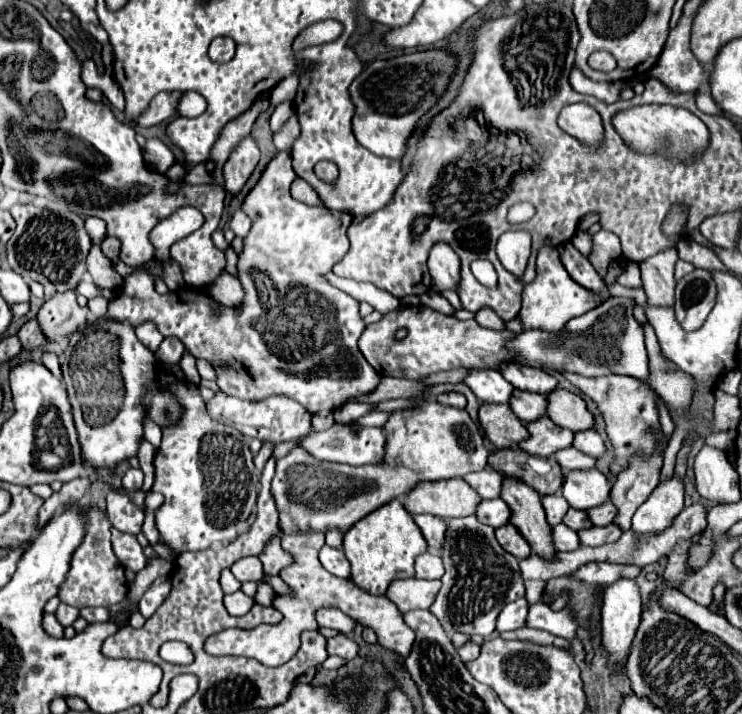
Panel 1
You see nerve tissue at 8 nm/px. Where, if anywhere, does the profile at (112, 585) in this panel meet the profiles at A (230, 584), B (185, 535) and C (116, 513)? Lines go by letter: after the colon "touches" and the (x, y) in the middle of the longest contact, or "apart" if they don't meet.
A: apart
B: apart
C: touches (108, 519)

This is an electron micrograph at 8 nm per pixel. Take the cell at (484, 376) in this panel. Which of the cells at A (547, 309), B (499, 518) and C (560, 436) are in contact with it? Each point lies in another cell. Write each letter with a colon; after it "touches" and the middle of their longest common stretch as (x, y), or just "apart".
A: apart
B: apart
C: apart

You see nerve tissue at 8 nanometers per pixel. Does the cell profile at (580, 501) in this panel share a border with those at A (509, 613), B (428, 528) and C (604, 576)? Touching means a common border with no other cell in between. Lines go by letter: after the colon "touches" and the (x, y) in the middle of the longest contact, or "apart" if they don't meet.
A: apart
B: apart
C: apart

